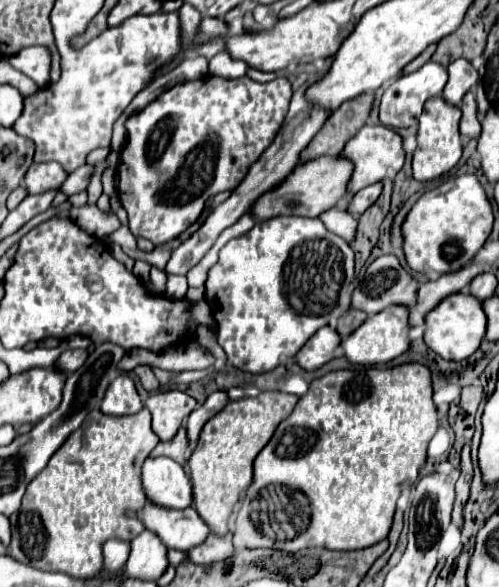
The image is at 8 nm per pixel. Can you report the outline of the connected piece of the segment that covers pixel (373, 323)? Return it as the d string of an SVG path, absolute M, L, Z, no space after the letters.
M389 306L383 312L369 316L351 336L343 338L339 348L343 350L343 356L351 364L365 364L365 366L375 366L375 364L385 364L399 354L403 354L409 348L409 324L407 324L407 308L405 306Z

